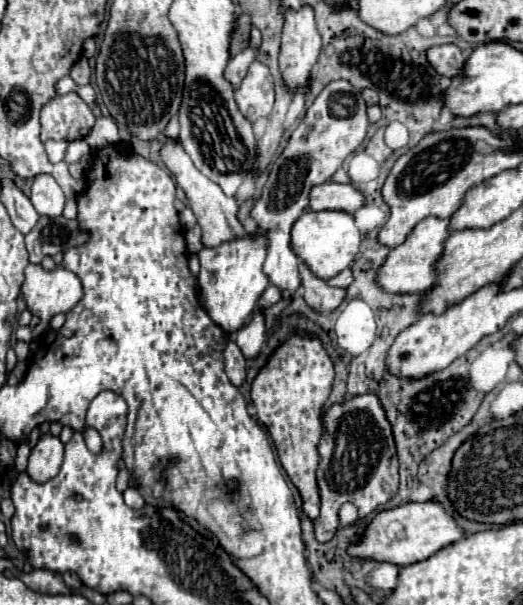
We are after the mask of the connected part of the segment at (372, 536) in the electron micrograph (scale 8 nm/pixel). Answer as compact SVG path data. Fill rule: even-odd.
M427 501L427 503L403 503L395 509L385 509L385 511L379 511L371 523L365 527L363 535L355 541L355 543L349 543L347 551L351 557L355 559L367 559L367 561L387 561L387 563L395 563L395 565L411 565L411 563L417 563L417 561L425 561L429 559L431 555L435 555L439 549L459 541L463 537L461 529L457 527L457 523L443 511L443 507L437 503L437 501Z

